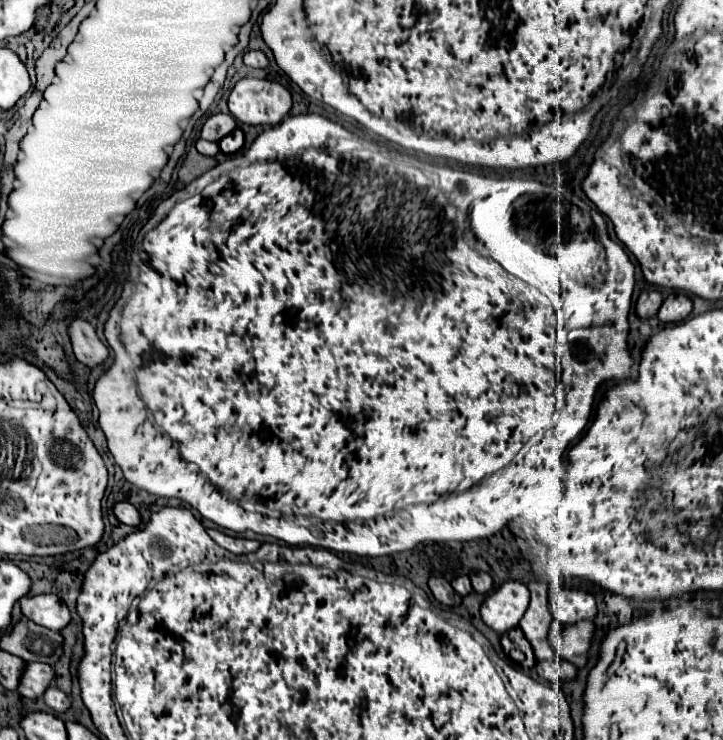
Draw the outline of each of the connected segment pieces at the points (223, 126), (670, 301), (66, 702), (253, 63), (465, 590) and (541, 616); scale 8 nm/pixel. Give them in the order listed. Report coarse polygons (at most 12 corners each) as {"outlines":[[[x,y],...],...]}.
{"outlines":[[[216,113],[202,125],[200,137],[220,141],[234,129],[232,115]],[[668,295],[658,311],[662,323],[680,323],[692,311],[686,295]],[[56,685],[44,691],[42,699],[50,709],[64,713],[70,699]],[[248,51],[244,65],[266,67],[268,57],[262,51]],[[466,575],[452,581],[454,591],[470,595],[472,585]],[[530,581],[520,629],[536,659],[556,659],[550,645],[548,583]]]}

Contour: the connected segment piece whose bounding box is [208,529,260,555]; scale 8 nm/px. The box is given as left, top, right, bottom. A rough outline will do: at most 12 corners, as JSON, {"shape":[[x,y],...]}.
{"shape":[[218,529],[208,535],[230,553],[252,553],[260,541],[230,537]]}

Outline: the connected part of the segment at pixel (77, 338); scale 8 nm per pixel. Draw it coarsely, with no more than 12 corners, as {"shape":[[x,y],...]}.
{"shape":[[80,317],[68,325],[72,351],[94,367],[108,357],[108,347]]}

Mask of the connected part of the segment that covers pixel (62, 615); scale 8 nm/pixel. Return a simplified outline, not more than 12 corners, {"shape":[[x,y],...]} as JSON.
{"shape":[[52,595],[20,601],[24,617],[60,631],[70,621],[66,603]]}

